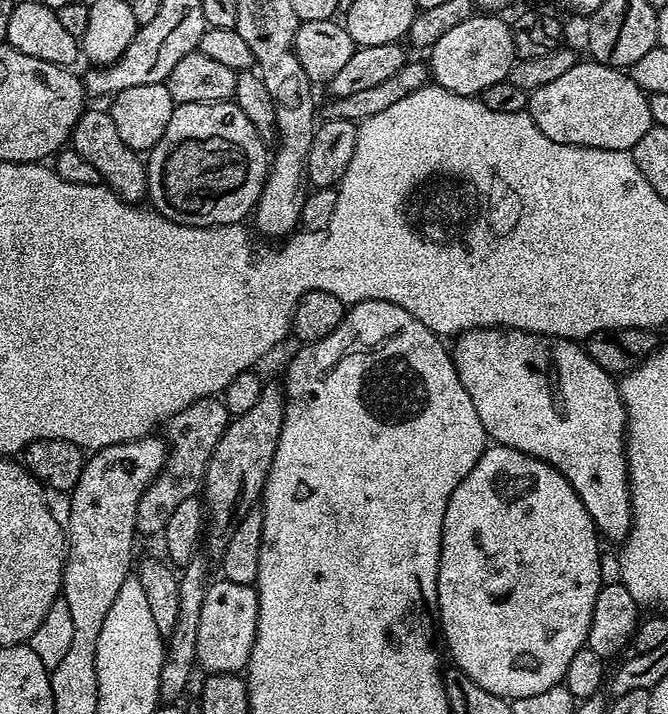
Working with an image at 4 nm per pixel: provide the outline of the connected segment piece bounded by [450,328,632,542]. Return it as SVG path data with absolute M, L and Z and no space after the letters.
M472 328L455 337L450 351L452 361L458 370L458 378L462 386L466 386L466 394L470 394L470 402L474 402L474 410L478 410L478 418L482 418L484 435L489 441L513 448L519 452L530 454L534 458L544 460L552 468L557 468L574 488L574 494L582 498L582 506L596 523L596 530L605 541L622 542L632 529L632 494L628 491L628 453L626 451L626 429L628 415L624 409L624 400L620 396L620 388L614 376L598 366L590 354L575 340L557 340L550 336L540 336L537 332L523 332L517 328Z

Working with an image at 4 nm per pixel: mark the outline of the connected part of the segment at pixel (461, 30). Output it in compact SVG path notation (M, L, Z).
M474 14L466 22L458 22L447 34L442 34L430 49L430 76L439 86L459 96L479 97L486 86L508 79L518 57L509 21L496 14Z

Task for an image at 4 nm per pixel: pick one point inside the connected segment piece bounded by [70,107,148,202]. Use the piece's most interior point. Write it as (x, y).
(121, 168)

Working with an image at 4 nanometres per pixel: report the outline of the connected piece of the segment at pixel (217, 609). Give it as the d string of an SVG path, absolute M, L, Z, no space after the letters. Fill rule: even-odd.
M223 578L209 583L204 590L202 614L198 618L198 638L196 639L196 664L204 667L205 673L235 672L243 673L248 667L250 650L254 650L254 638L258 626L258 594L251 584L230 582Z

